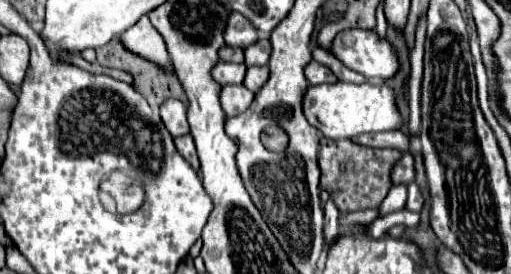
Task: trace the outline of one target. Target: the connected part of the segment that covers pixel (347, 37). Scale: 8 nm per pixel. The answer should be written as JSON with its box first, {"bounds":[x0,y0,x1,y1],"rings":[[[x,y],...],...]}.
{"bounds":[330,29,400,81],"rings":[[[344,29],[332,41],[330,51],[366,79],[386,81],[400,69],[396,47],[386,37],[380,37],[376,29]]]}

